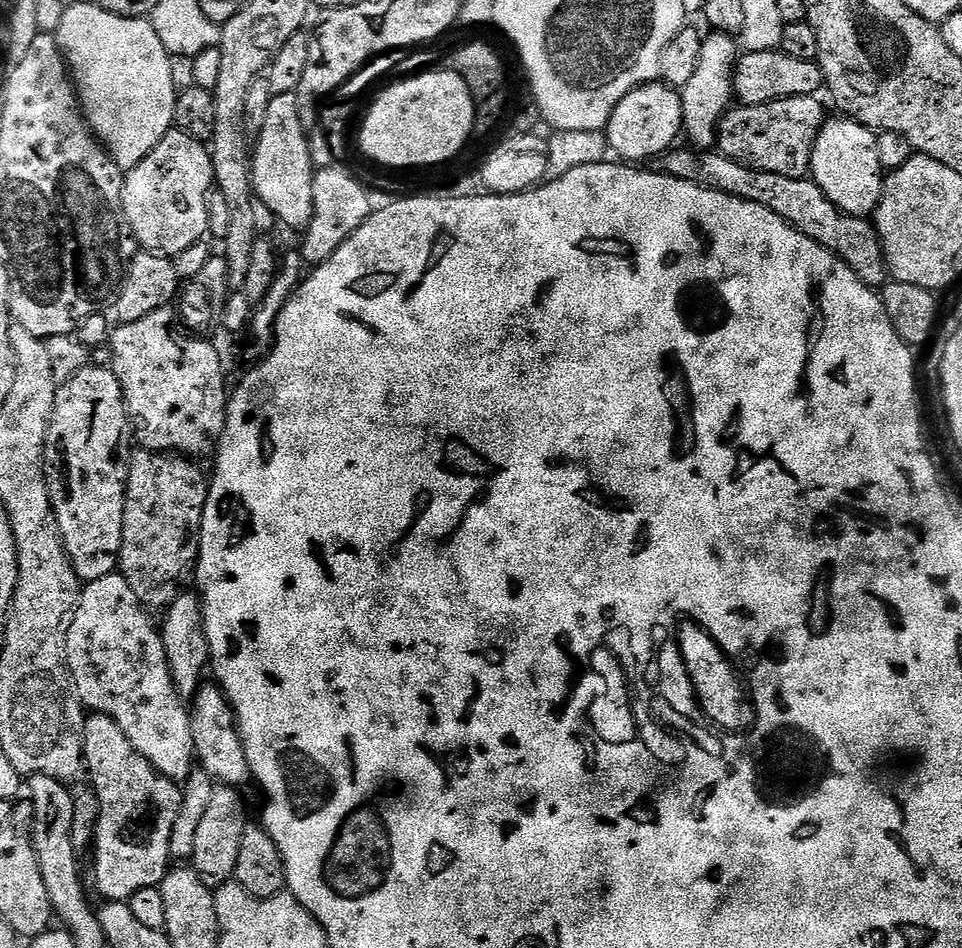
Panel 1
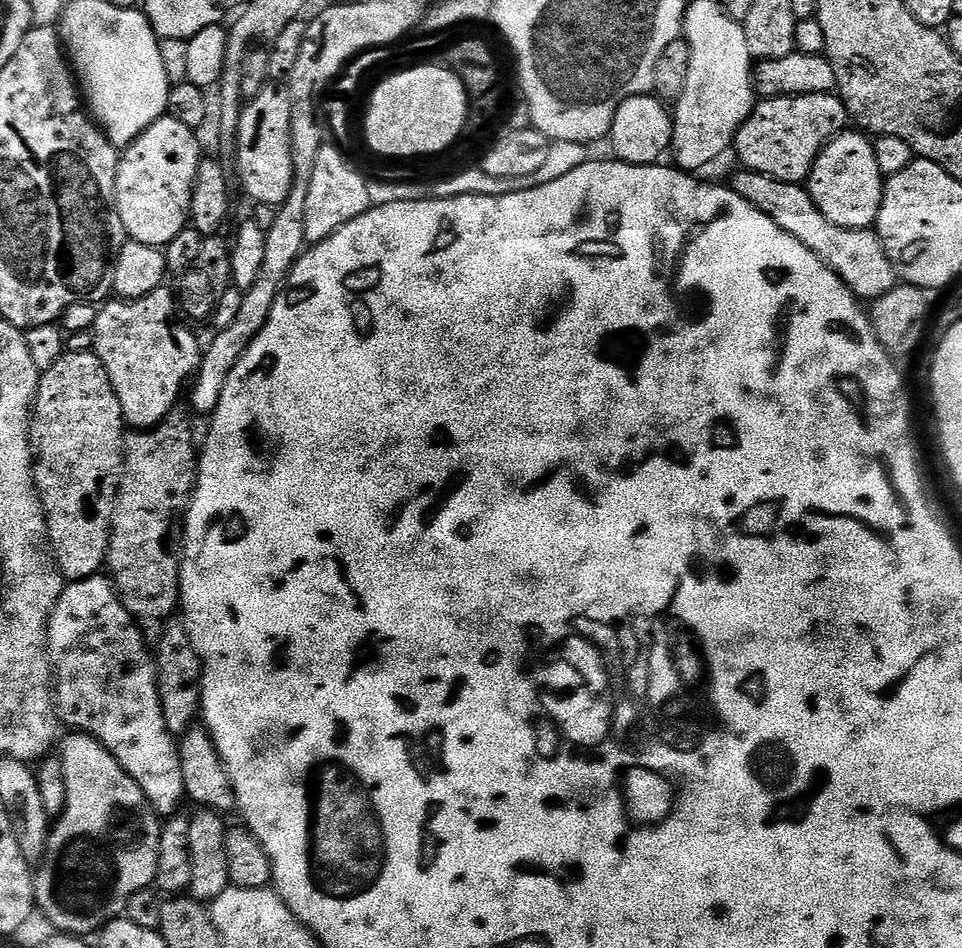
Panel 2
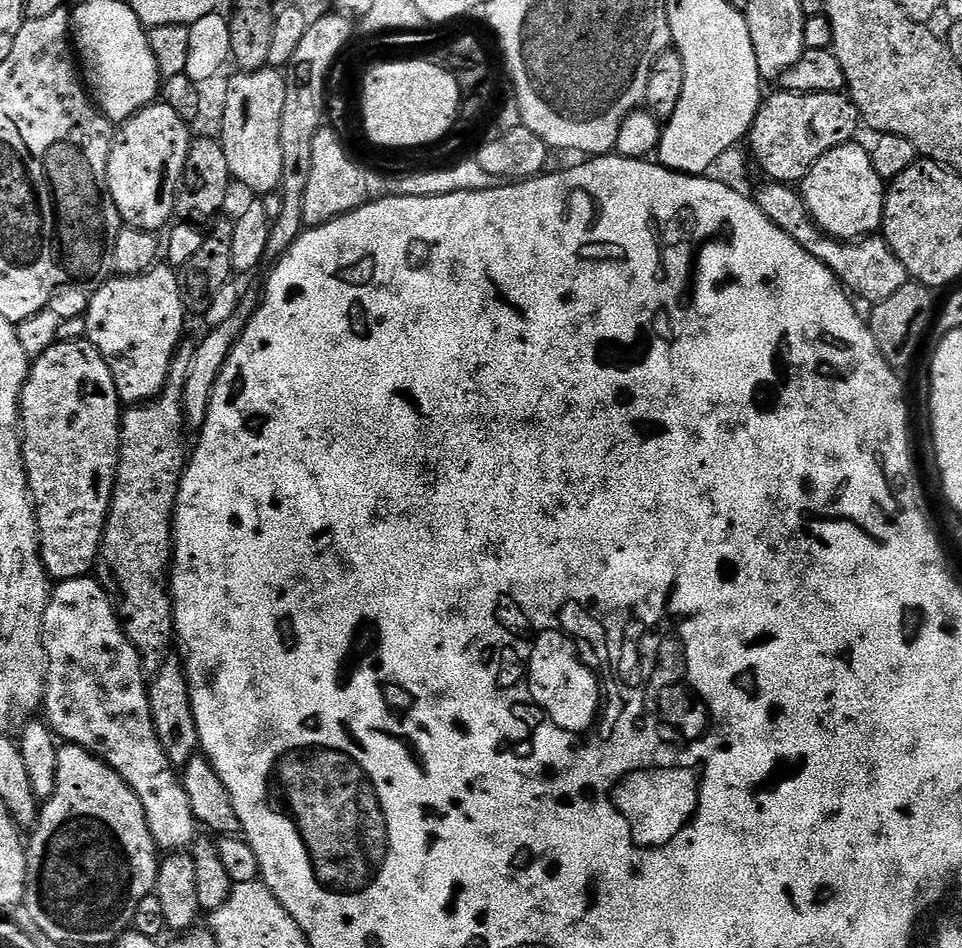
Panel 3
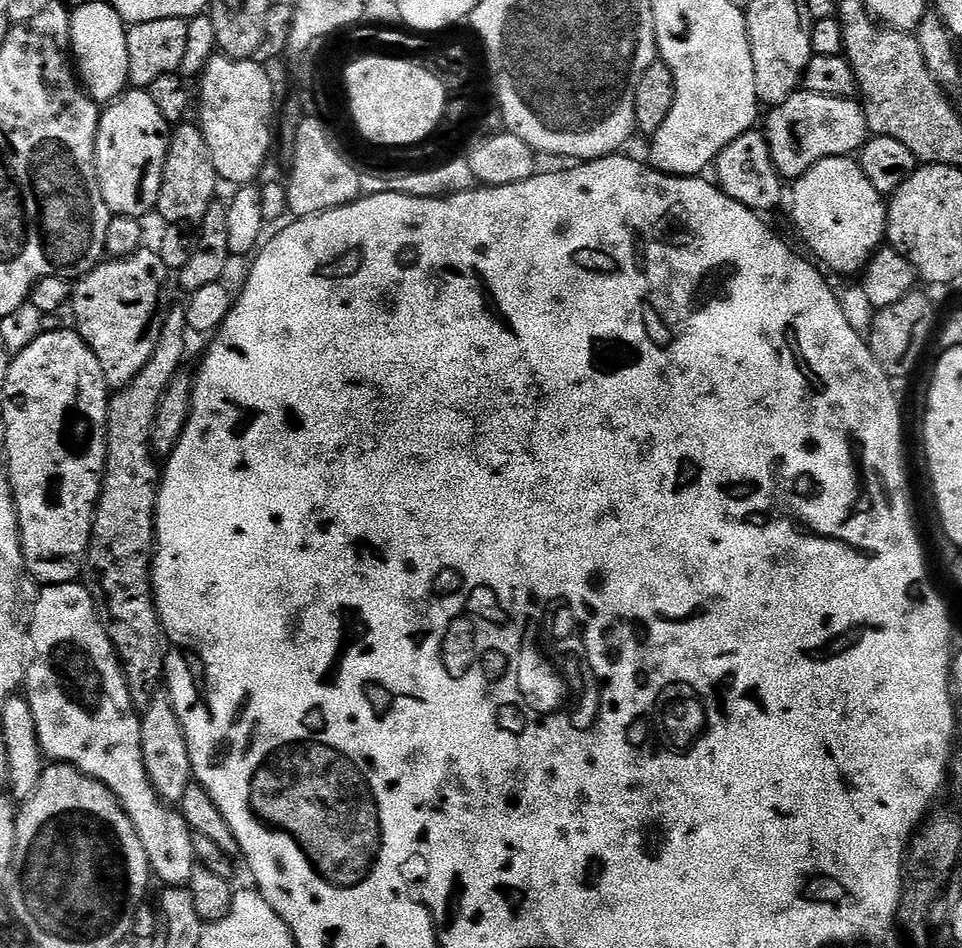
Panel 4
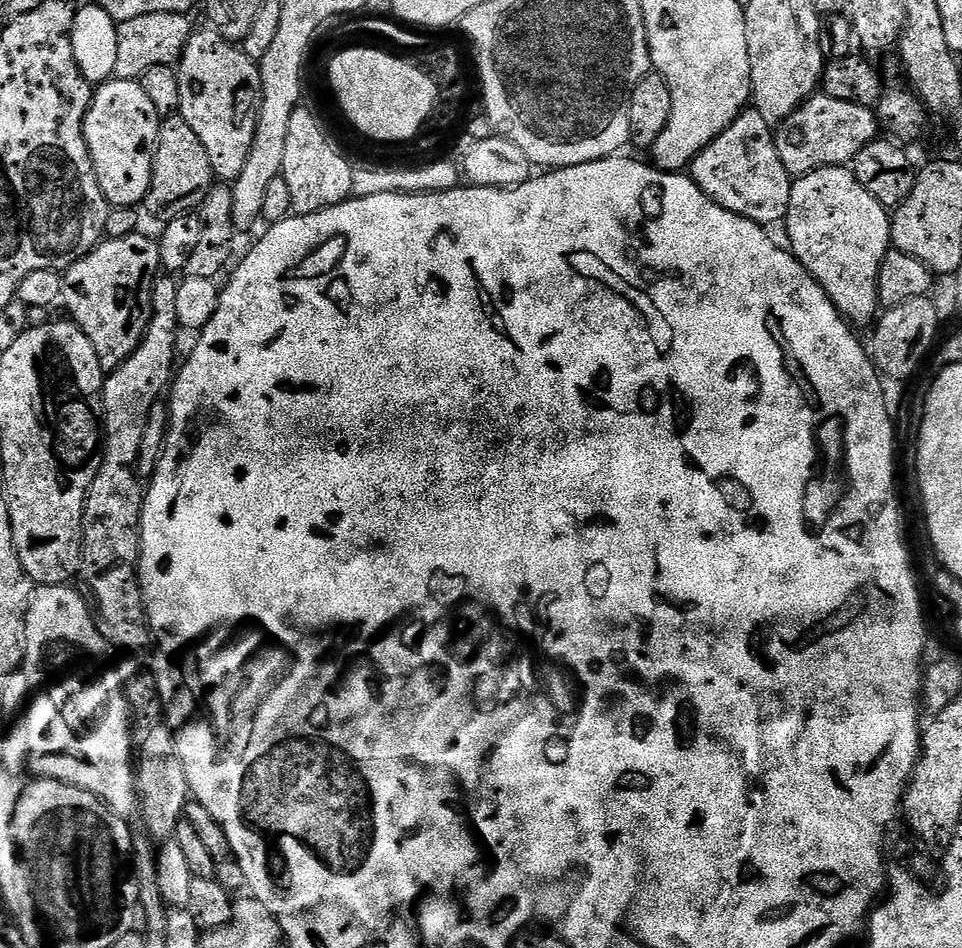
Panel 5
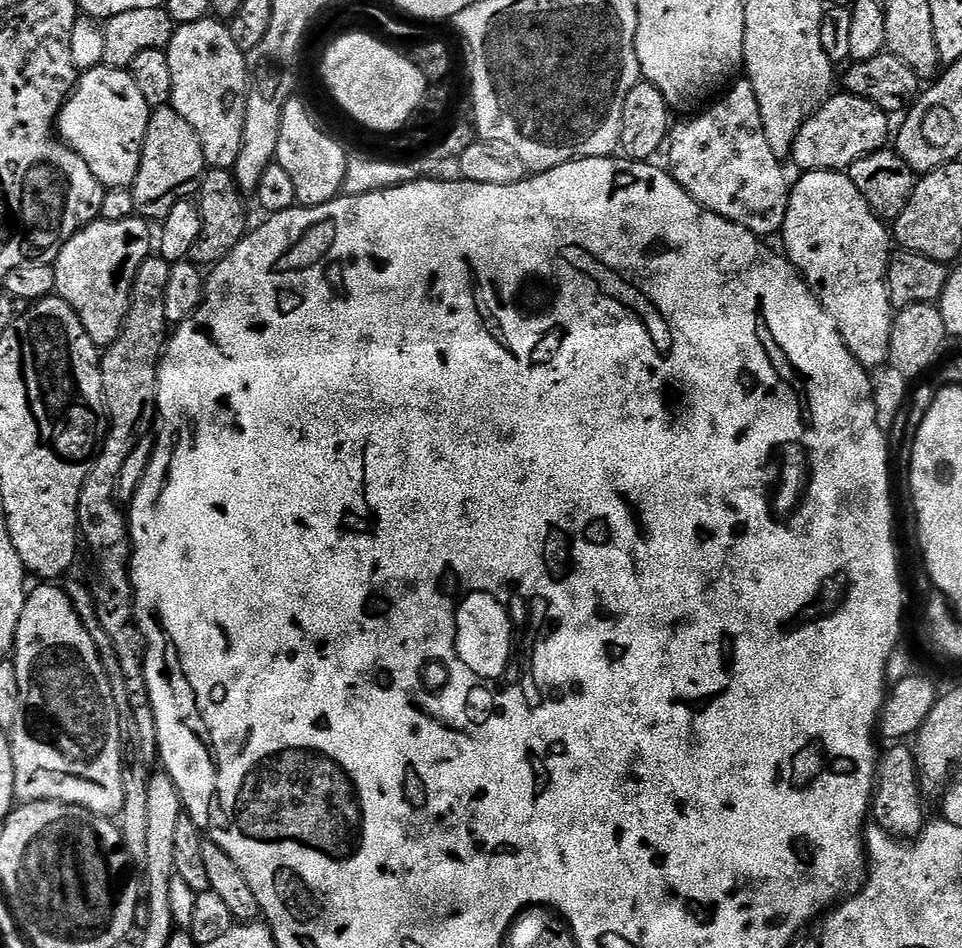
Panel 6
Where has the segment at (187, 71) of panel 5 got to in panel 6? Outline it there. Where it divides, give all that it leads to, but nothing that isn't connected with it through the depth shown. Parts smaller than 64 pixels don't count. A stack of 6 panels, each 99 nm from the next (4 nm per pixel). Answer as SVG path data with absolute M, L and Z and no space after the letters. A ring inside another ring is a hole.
M205 18L179 25L166 51L170 58L170 78L172 79L170 107L178 114L182 114L182 118L186 118L190 126L194 126L194 134L198 134L201 140L205 165L209 169L232 170L238 162L239 151L242 150L243 123L246 122L250 83L246 54L235 45L229 25L216 18Z

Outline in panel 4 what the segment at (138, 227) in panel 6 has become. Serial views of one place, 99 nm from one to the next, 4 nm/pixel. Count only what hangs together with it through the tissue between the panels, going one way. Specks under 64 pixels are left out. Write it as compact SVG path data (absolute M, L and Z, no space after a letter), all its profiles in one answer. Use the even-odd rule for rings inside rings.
M141 250L132 256L105 259L87 276L75 281L70 301L72 316L76 319L75 331L92 347L92 352L105 369L124 372L135 362L136 356L147 358L152 355L154 336L153 333L151 336L144 332L144 328L150 327L156 320L156 311L160 308L160 291L168 276L170 270L162 262L159 251ZM123 331L128 336L141 335L141 344L131 348L124 341Z

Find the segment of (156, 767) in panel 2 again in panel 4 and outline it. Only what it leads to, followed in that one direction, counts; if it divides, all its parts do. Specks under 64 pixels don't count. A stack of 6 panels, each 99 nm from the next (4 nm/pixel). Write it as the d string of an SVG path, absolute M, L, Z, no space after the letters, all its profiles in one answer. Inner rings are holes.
M73 582L71 584L49 584L39 589L36 605L32 607L32 665L28 668L28 679L26 681L26 699L34 716L34 726L37 727L37 739L40 749L49 761L61 764L73 764L79 772L85 772L90 778L102 782L120 800L120 805L126 810L130 822L134 822L134 830L138 830L138 838L142 838L142 850L146 850L148 867L161 880L164 886L186 886L192 877L192 871L198 867L196 851L194 850L194 835L192 828L186 822L186 818L175 807L169 806L161 800L150 778L146 774L146 766L142 758L142 730L140 729L141 713L132 706L132 698L128 689L128 679L124 676L124 667L120 664L120 658L116 655L116 648L104 628L104 620L98 611L91 592L83 583Z

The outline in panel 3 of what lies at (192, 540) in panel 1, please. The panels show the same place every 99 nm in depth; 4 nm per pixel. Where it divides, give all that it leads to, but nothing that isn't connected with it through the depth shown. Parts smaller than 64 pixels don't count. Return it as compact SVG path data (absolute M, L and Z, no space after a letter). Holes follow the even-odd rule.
M132 406L127 409L120 417L120 450L116 461L116 471L114 473L114 483L112 485L112 498L108 502L108 518L104 522L104 536L100 539L100 549L96 555L94 565L95 579L99 580L100 587L108 594L112 607L116 609L116 617L120 620L120 626L124 629L126 638L134 645L136 651L140 653L140 663L148 674L155 674L164 667L169 659L168 647L174 644L174 625L172 622L172 599L170 597L170 588L166 583L166 571L170 566L170 549L172 547L172 513L176 507L176 488L174 485L178 480L178 473L186 460L186 448L184 444L176 437L176 428L172 424L167 424L160 417L160 412L152 406Z

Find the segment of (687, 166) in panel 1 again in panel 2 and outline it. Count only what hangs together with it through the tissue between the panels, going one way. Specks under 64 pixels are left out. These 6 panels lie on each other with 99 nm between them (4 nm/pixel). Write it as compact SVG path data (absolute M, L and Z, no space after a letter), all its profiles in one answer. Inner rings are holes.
M740 170L730 181L732 191L737 192L750 206L762 210L766 218L770 218L782 230L786 230L802 246L806 246L823 260L824 265L840 275L840 281L852 293L864 302L882 298L890 290L898 286L898 273L892 259L886 254L879 236L872 228L843 228L834 226L818 206L814 206L812 195L807 187L790 182L778 182L766 174Z

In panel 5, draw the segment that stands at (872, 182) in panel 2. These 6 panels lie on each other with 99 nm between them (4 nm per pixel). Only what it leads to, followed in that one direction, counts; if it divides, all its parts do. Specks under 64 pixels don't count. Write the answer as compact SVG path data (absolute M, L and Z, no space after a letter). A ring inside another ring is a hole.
M851 167L819 168L818 170L808 172L806 175L799 177L799 179L793 183L792 193L790 194L790 206L788 207L788 215L786 217L786 225L787 224L789 240L787 243L790 245L792 255L795 256L797 262L826 290L830 302L837 308L840 315L849 322L868 319L871 321L873 317L877 315L878 309L880 308L880 295L878 294L878 274L880 273L880 267L886 258L886 254L892 248L892 222L889 209L882 207L878 202L878 198L874 198L874 194L870 194L870 190L866 190L866 186L862 186L862 182L858 182L856 173Z

